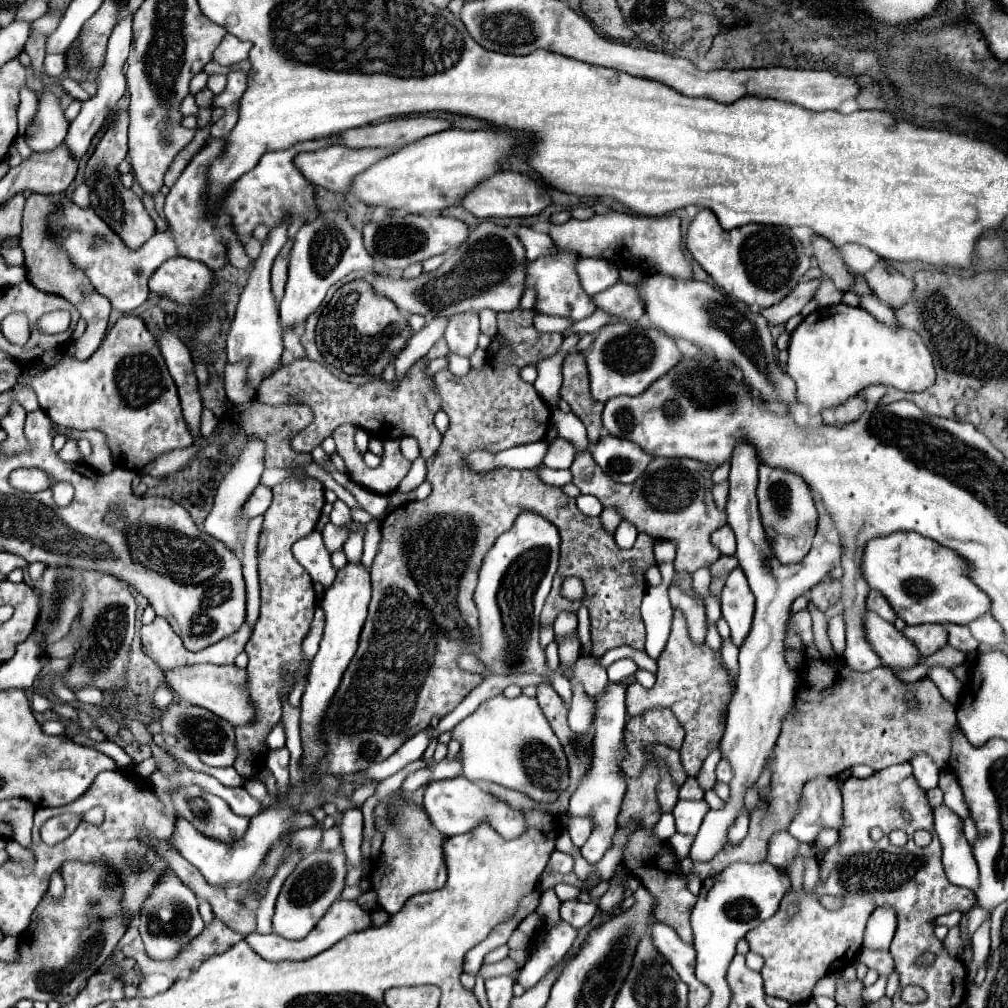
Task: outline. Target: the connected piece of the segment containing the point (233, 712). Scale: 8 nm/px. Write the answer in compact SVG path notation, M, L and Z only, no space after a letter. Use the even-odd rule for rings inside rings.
M197 664L197 666L185 666L171 672L165 672L167 686L177 692L177 696L189 704L201 706L211 710L213 714L221 716L223 720L229 720L233 726L237 724L249 724L255 718L255 708L249 700L247 690L247 670L237 668L235 664L229 666L213 666L213 664Z

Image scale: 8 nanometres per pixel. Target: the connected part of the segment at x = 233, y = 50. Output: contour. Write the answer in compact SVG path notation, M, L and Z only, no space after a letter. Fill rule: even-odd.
M227 34L223 38L223 42L217 46L217 50L213 54L213 60L219 62L221 66L231 66L231 64L237 64L237 62L245 60L249 56L249 50L251 50L249 42L239 40L233 34Z

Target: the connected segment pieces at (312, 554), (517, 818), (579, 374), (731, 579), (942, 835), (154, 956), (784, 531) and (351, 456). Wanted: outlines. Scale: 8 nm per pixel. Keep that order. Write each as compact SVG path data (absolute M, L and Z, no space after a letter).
M313 530L309 536L295 542L293 554L299 564L311 574L311 578L323 584L323 588L329 588L329 584L333 584L337 570L331 564L331 554L327 552L319 530Z
M463 776L427 784L427 790L423 796L423 810L427 812L431 824L447 838L455 836L455 834L465 834L465 832L477 828L481 822L487 822L493 828L497 828L497 832L501 836L505 836L507 840L521 836L521 832L525 832L525 818L519 810L515 810L509 804L497 800L495 796L483 792L475 782L471 782Z
M571 352L563 364L563 386L561 398L571 406L571 410L581 418L587 428L589 442L595 444L603 434L601 412L603 404L593 400L589 392L589 372L583 354Z
M739 566L725 580L725 586L721 590L721 610L723 610L723 618L731 628L733 642L741 646L753 622L755 596Z
M947 806L935 808L933 818L934 830L943 846L943 866L949 882L977 890L979 870L971 852L971 844L963 834L963 820Z
M165 874L161 876L159 884L153 888L149 898L143 904L141 918L139 918L139 932L145 944L145 952L151 960L173 960L177 958L183 948L199 934L203 932L203 920L197 910L197 896L175 876L175 874Z
M761 464L757 498L759 498L759 512L761 512L763 528L767 536L771 538L771 548L773 548L775 558L783 564L801 562L811 550L811 542L817 528L817 510L815 510L809 486L791 472Z
M343 424L335 430L337 452L345 460L346 472L354 482L369 488L371 492L395 492L411 466L411 462L401 454L399 440L385 440L385 454L381 464L377 468L369 468L355 448L355 432L357 426L353 424Z

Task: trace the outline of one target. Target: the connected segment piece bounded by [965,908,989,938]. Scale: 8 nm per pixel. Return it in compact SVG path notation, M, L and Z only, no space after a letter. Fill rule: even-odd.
M973 908L973 910L967 912L967 930L965 930L967 938L973 936L973 932L979 928L979 924L981 924L987 916L989 916L989 914L987 914L983 908Z

